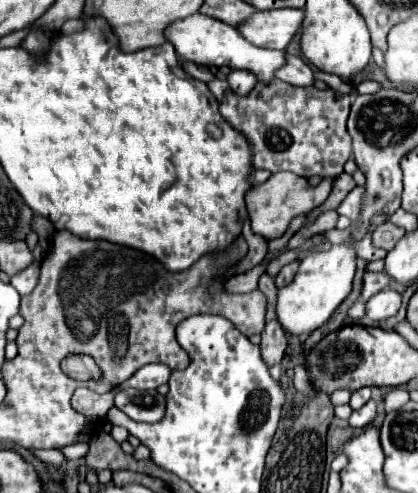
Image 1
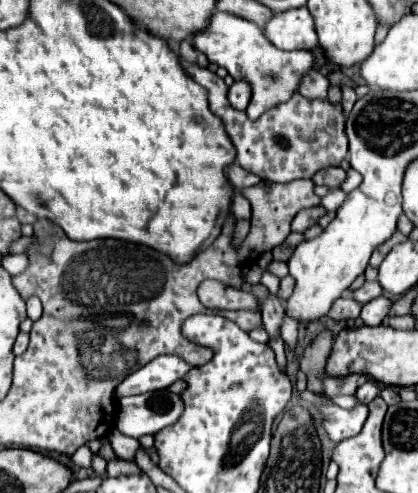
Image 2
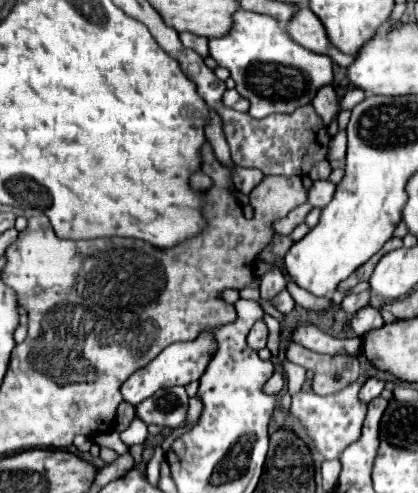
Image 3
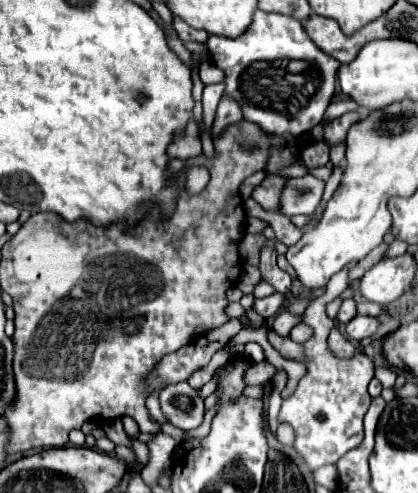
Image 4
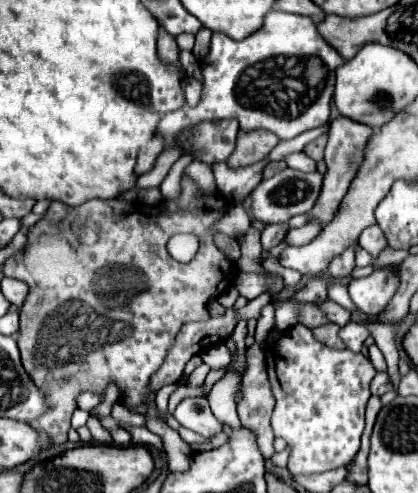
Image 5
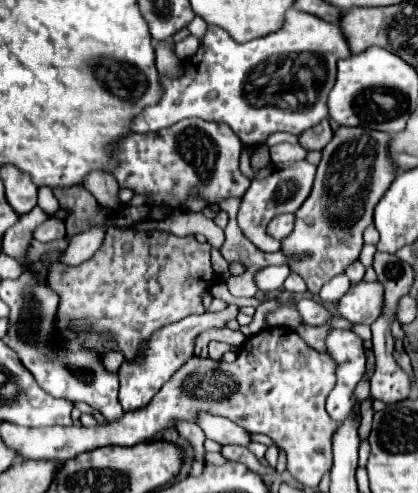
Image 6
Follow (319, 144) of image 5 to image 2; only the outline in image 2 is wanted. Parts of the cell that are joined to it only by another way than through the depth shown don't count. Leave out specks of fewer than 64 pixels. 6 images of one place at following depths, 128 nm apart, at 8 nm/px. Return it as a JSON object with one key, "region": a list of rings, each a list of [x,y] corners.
{"region":[[[324,168],[320,170],[314,178],[314,184],[320,184],[320,186],[328,186],[328,188],[340,188],[346,180],[346,172],[342,168]]]}

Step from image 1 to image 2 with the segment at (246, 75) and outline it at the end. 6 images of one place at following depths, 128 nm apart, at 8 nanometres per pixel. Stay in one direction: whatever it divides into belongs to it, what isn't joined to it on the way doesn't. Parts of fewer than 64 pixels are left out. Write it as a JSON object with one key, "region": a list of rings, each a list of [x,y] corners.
{"region":[[[236,80],[236,82],[228,88],[228,100],[230,100],[230,104],[232,104],[234,108],[238,108],[238,110],[246,110],[246,106],[248,106],[248,102],[250,102],[250,94],[252,94],[250,84],[244,82],[244,80]]]}

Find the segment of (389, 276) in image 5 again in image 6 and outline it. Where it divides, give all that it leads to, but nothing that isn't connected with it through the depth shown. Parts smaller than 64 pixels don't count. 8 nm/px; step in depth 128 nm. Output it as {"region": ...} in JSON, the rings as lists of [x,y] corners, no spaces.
{"region":[[[358,282],[352,284],[350,290],[342,296],[338,302],[338,314],[350,322],[360,324],[372,324],[380,312],[382,312],[382,300],[384,300],[384,286],[374,282]]]}

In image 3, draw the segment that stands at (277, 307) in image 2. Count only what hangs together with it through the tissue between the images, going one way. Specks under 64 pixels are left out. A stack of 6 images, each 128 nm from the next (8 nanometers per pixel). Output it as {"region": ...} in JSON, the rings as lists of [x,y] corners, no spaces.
{"region":[[[274,266],[272,272],[268,272],[266,276],[262,276],[262,284],[260,284],[260,298],[266,302],[272,302],[272,298],[286,288],[286,278],[280,274],[280,270]]]}

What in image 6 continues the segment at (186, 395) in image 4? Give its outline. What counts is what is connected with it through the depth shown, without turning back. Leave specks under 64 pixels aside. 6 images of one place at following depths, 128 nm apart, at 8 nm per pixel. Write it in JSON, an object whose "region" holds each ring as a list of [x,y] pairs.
{"region":[[[198,412],[198,426],[204,430],[206,438],[218,442],[218,444],[240,444],[246,446],[250,442],[244,428],[234,424],[232,420],[224,416],[212,416],[206,412]]]}

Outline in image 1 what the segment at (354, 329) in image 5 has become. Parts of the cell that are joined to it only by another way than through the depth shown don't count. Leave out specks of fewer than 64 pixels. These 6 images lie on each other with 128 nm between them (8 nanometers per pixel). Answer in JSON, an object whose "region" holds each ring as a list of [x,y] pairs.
{"region":[[[384,290],[384,292],[378,292],[376,296],[372,296],[368,302],[366,302],[366,316],[374,322],[380,322],[384,318],[390,318],[398,312],[400,308],[400,292],[396,290]]]}

